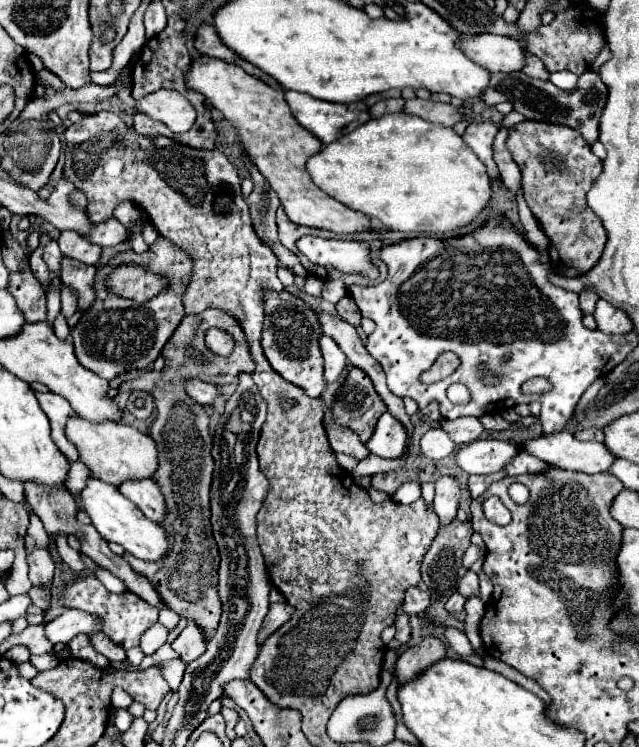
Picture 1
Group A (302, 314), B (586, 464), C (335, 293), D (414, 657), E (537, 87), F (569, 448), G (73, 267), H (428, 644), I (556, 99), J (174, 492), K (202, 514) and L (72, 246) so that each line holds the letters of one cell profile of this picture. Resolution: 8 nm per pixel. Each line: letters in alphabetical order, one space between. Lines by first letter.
A
B F
C
D H
E I
G
J K
L

